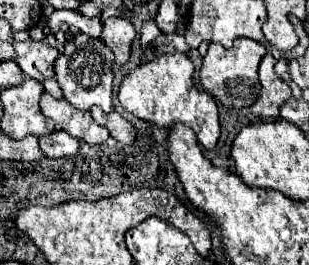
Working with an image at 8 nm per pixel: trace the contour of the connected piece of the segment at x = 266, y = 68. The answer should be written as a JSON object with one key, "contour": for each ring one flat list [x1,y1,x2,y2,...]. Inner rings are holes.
{"contour":[[267,53,259,65,259,81,261,81,261,95,251,105,251,111,265,119,279,117,281,105,291,97,291,89,285,81,281,81,275,71,275,59,271,53]]}

